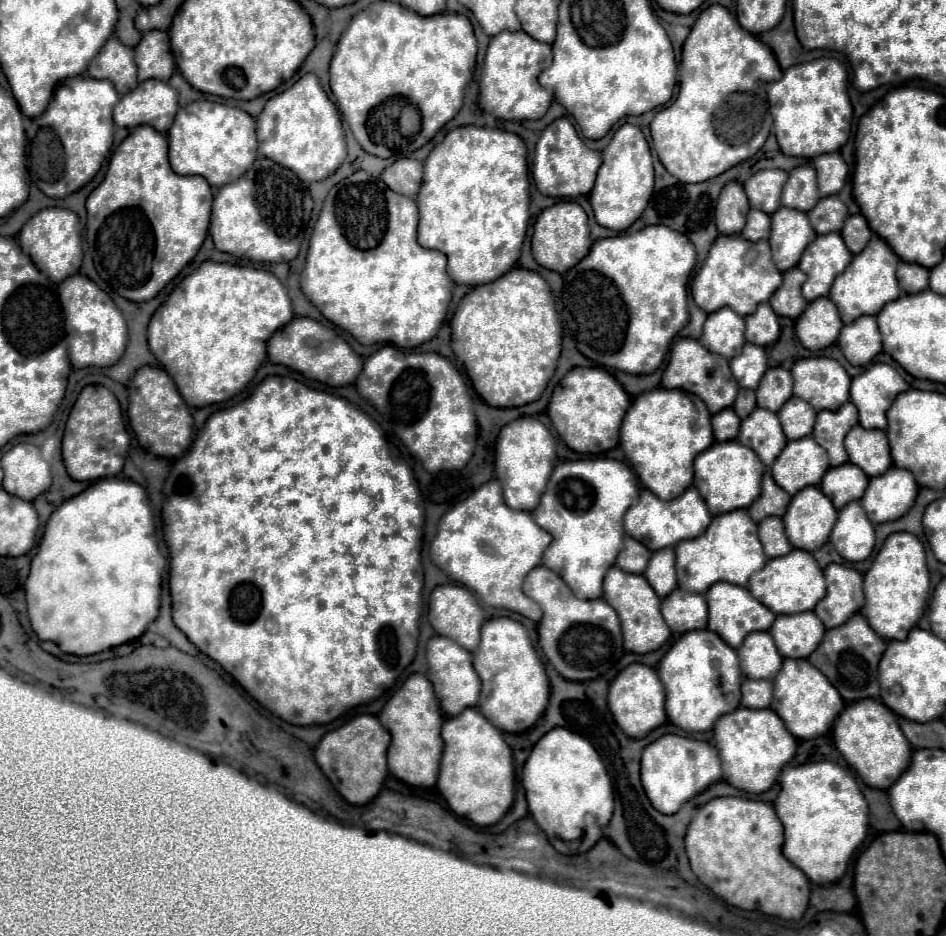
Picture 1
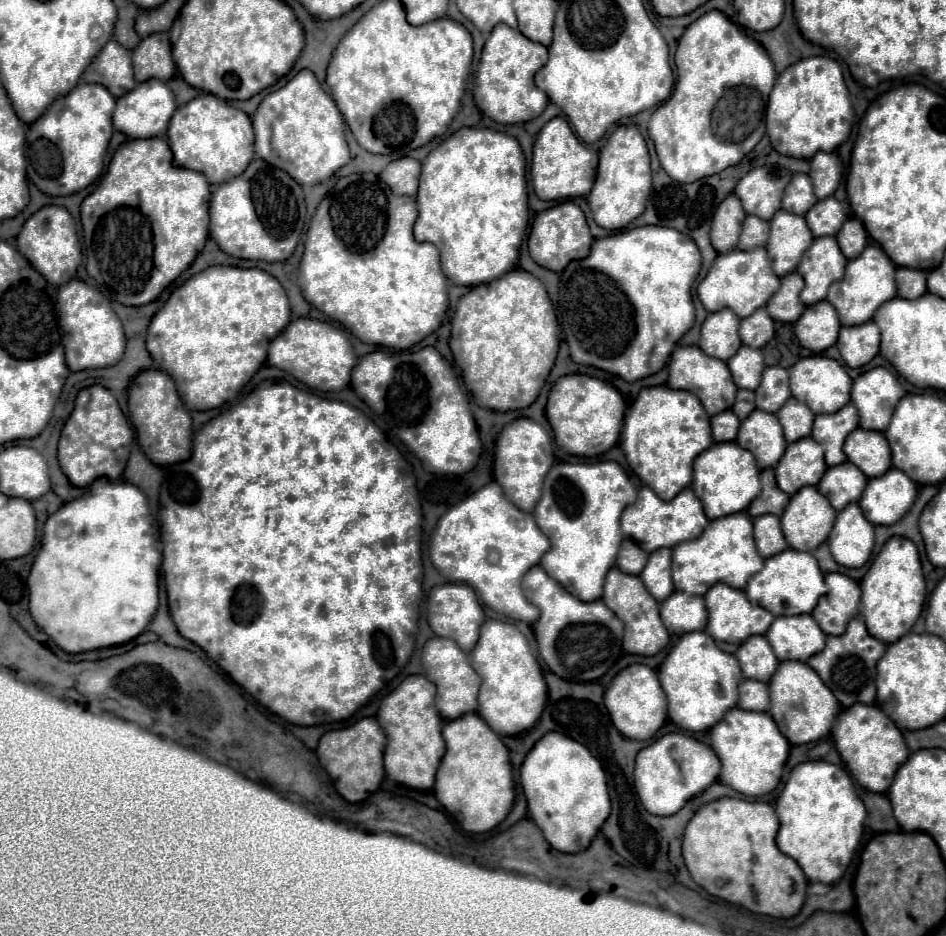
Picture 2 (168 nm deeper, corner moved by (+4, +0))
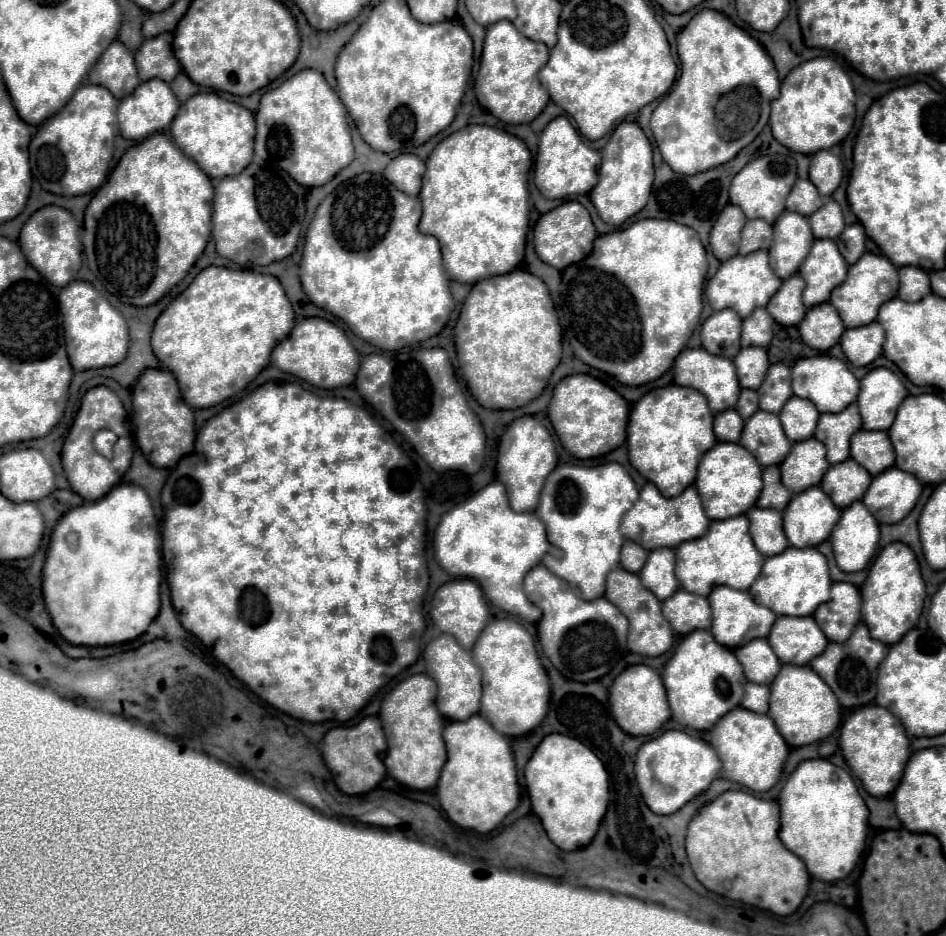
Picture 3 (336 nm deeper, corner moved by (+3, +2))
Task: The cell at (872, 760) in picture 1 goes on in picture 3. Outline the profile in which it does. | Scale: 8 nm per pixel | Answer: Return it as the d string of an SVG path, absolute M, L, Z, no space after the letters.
M864 705L850 713L840 729L840 747L852 773L862 781L872 797L888 797L900 783L904 765L910 757L910 739L900 719L880 705Z

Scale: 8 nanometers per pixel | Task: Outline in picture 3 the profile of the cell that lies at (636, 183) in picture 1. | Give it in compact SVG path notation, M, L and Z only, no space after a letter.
M622 121L612 133L608 145L602 149L598 185L590 193L590 199L602 221L610 225L622 225L628 217L644 209L652 193L654 172L652 145L648 137L636 123Z

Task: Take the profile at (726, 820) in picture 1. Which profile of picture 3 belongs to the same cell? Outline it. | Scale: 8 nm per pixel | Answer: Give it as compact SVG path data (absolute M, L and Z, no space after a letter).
M730 790L718 795L712 803L702 807L700 813L688 825L686 853L696 879L706 889L728 899L768 909L776 915L792 915L806 897L810 875L806 871L804 861L800 861L800 857L796 857L792 851L784 849L782 841L778 839L778 831L780 813L776 801L757 798L752 793L742 790Z

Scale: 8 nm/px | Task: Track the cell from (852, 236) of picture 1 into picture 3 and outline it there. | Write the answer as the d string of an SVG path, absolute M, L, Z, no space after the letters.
M854 223L854 225L848 225L844 229L844 233L836 239L836 245L842 253L842 257L852 265L856 263L862 253L866 251L864 249L864 243L866 243L866 233L864 233L864 227L860 223Z

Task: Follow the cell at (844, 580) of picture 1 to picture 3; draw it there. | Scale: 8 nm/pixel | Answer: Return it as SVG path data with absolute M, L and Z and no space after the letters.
M832 583L832 599L814 613L828 641L846 641L861 621L861 595L852 583Z

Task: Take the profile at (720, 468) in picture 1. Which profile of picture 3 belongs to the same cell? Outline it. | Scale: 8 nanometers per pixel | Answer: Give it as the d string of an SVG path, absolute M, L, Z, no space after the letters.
M716 443L708 453L704 453L698 465L696 489L704 501L704 511L712 521L744 515L756 505L756 497L762 489L762 469L758 461L738 443Z

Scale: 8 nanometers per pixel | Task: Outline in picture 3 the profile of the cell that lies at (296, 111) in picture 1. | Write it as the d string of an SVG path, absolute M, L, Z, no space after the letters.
M304 69L296 73L294 77L286 79L280 87L274 91L266 91L260 99L260 107L256 111L256 145L254 153L264 159L266 163L272 163L280 169L284 169L292 179L296 179L304 187L320 187L326 185L340 169L352 163L354 159L354 145L350 137L350 127L346 121L346 109L336 91L326 83L320 71L316 69Z

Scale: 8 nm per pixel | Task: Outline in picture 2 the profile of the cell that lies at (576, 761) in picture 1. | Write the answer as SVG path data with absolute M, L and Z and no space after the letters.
M555 731L543 735L527 753L521 765L521 785L529 817L543 831L549 845L561 853L579 853L587 849L611 812L601 763L585 745Z

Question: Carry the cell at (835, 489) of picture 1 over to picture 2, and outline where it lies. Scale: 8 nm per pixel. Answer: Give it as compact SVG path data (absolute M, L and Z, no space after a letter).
M845 461L839 467L829 467L817 489L829 499L833 509L841 511L845 505L859 501L867 485L867 477L853 463Z

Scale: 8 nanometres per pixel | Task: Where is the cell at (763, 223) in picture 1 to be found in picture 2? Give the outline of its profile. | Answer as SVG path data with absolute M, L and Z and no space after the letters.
M747 215L743 221L743 233L739 237L739 249L755 249L767 243L769 223L755 215Z

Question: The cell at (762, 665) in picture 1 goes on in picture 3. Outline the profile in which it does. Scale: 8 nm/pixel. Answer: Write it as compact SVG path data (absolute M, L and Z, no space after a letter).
M766 639L748 641L748 645L742 645L734 653L744 667L746 679L752 683L770 685L774 681L776 673L780 671L780 661L772 653L772 647L768 645Z

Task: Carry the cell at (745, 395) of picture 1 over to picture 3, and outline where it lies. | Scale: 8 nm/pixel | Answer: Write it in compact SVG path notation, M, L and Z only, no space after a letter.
M742 389L740 399L738 399L738 403L736 403L736 411L738 411L744 419L752 417L752 413L758 411L758 393L756 393L756 391L750 391L750 389Z

